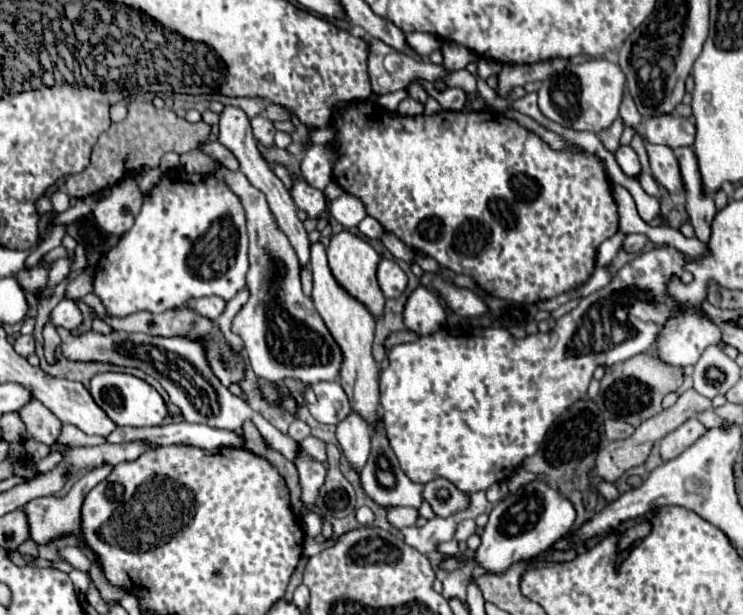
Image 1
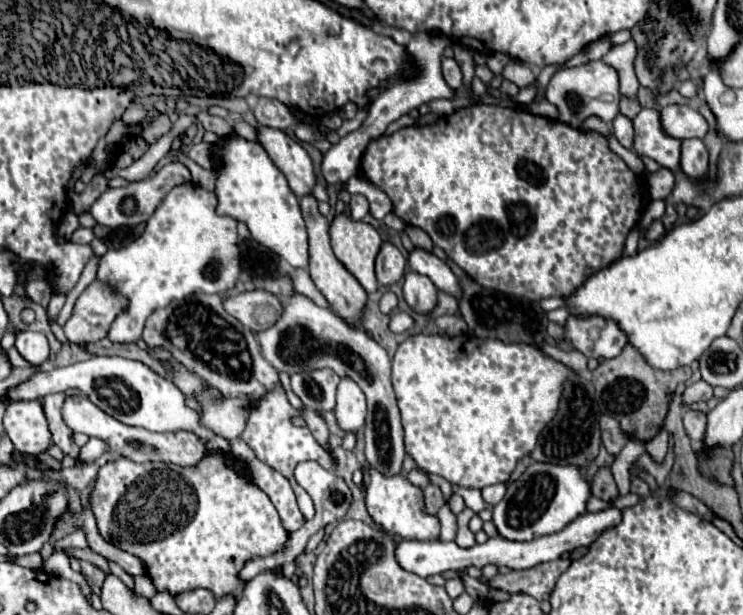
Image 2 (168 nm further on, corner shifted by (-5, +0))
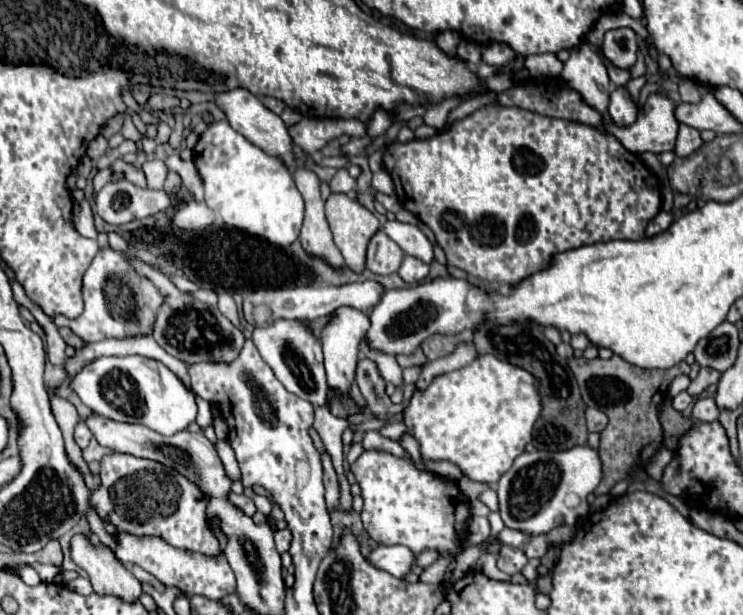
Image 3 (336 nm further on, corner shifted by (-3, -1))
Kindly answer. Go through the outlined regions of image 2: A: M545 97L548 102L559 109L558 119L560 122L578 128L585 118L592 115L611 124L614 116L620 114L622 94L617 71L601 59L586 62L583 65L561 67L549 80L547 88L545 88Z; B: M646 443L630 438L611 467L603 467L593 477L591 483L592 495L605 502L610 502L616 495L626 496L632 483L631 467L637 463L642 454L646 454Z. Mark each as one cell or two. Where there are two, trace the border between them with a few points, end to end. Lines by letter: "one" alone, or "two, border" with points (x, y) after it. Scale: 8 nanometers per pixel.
A: one
B: two, border (610, 468), (609, 471), (614, 479), (617, 494)

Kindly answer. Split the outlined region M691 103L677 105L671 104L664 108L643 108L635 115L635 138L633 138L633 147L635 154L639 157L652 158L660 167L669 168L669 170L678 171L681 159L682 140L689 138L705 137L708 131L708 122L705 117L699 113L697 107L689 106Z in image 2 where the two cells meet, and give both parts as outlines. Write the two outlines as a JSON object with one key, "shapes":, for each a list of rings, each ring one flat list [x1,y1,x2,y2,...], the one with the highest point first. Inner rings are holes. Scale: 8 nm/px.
{"shapes":[[[666,104,660,109,662,126,669,136,686,140,689,138,702,139,707,134,707,120,699,113,697,107,691,108,690,104]],[[643,108,635,115,633,147,639,157,652,158,660,167,678,171,682,140,669,136,662,126,659,108]]]}

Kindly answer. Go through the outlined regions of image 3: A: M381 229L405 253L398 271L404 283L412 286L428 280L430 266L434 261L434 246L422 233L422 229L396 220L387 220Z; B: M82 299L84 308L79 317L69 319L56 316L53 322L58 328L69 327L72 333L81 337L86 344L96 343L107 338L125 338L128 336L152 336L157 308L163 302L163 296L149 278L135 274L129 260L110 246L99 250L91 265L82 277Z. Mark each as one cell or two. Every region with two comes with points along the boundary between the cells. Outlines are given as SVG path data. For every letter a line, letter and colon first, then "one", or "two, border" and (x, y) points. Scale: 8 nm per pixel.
A: two, border (405, 254), (415, 256), (430, 265)
B: one

